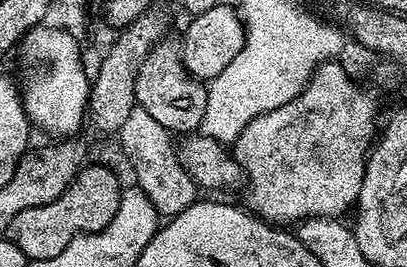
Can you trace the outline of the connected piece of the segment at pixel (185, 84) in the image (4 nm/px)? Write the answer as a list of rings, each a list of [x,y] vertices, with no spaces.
[[[170,40],[153,46],[140,64],[134,81],[134,100],[150,116],[162,124],[174,136],[190,136],[201,127],[204,108],[208,108],[207,87],[186,71],[182,63],[182,51]]]

